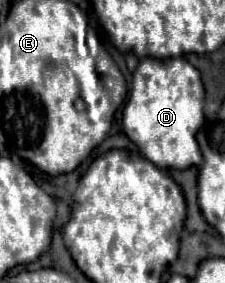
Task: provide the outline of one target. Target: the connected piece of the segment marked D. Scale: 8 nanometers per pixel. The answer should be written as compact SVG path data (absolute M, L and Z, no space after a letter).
M145 58L133 72L131 96L123 108L123 132L137 144L141 154L159 168L199 166L201 154L195 134L203 126L203 82L185 58L159 62Z

